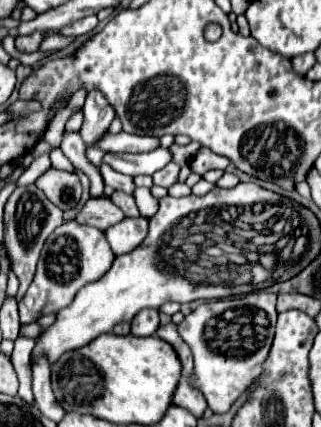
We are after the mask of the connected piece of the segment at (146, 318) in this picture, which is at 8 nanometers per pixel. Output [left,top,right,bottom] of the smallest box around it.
[132,309,160,337]

